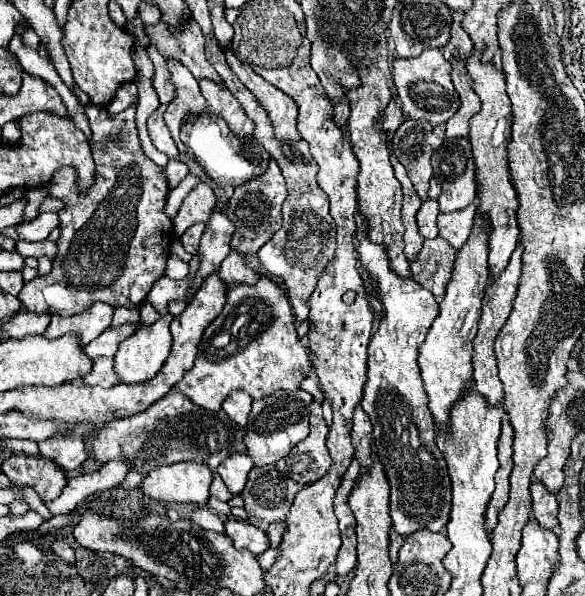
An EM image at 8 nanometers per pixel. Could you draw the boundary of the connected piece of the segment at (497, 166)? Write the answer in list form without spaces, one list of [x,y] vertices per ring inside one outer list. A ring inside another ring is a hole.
[[[473,51],[467,59],[467,71],[473,79],[473,89],[479,95],[483,107],[481,111],[471,119],[471,131],[469,141],[473,147],[473,159],[477,165],[477,197],[481,201],[479,209],[489,217],[491,221],[491,235],[489,235],[489,269],[491,275],[497,277],[501,269],[507,267],[509,257],[517,245],[519,239],[519,227],[517,227],[517,209],[519,199],[513,183],[509,181],[509,159],[507,159],[507,145],[511,141],[511,101],[505,91],[505,73],[497,69],[493,63],[481,61],[483,51]]]

